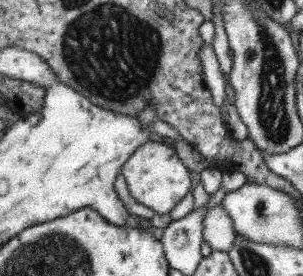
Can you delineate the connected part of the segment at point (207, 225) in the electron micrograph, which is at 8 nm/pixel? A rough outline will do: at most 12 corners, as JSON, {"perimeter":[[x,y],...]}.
{"perimeter":[[223,203],[206,213],[204,241],[227,252],[237,237]]}

